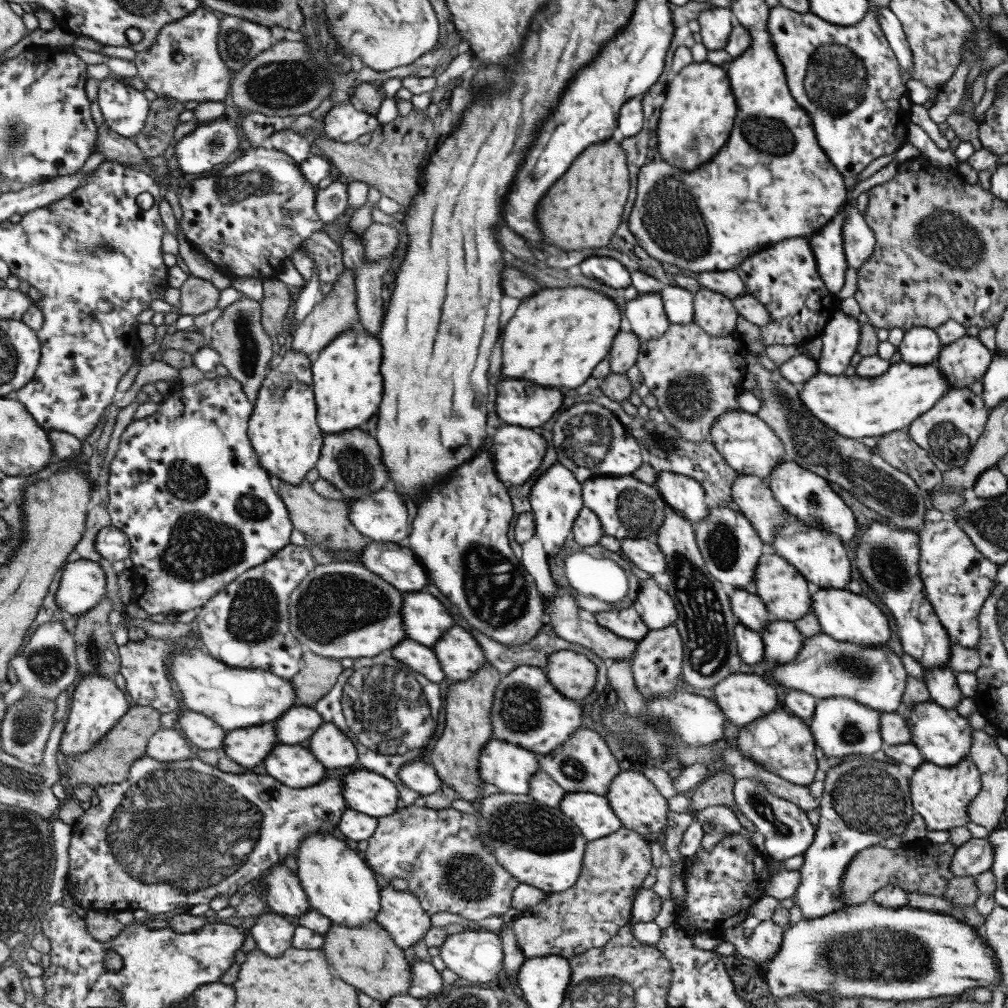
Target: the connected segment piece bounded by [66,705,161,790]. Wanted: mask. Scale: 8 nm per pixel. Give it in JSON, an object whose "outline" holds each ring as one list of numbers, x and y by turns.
{"outline":[[136,705,128,710,121,722,102,738,95,746,78,757,66,758,66,784,73,790,80,784,96,787,125,782,135,761,147,756,150,738,161,730,161,712,152,706]]}

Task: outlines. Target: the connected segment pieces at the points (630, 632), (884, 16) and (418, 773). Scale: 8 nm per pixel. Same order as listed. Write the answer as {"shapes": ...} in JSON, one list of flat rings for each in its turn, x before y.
{"shapes":[[[631,606,620,610,600,611,594,616,595,625,610,630,613,634,627,640,638,642,645,636,645,633,650,632]],[[887,9,881,10,876,17,880,31,883,33,890,49,896,56,898,66,908,70,910,76,912,60,909,45,905,40,905,35,901,28,901,23,898,21,898,18]],[[422,760,402,764,398,770,398,778,409,790,413,790,421,796,438,790,441,782,433,765,429,762,424,763]]]}

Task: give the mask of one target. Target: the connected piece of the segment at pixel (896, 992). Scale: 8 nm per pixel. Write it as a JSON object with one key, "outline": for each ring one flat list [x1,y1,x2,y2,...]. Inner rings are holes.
{"outline":[[863,902,857,905,847,905,843,910,824,914,823,916,814,919,800,919,790,927,785,927,782,932,782,941,779,948,775,951,775,956,757,967,757,973,767,984,767,988,773,997,781,999,782,997,790,997,797,994,817,994,824,992,831,996,839,998,867,997,877,1000,888,1000,895,1002,918,1001,919,999,935,998,935,996,949,996,961,994,963,991,968,991,976,986,983,986,991,989,992,986,997,986,1000,983,999,964,993,958,993,949,986,944,976,928,969,926,963,921,958,921,951,915,938,913,935,911,927,911,920,909,905,908,883,908,877,906,875,902]]}

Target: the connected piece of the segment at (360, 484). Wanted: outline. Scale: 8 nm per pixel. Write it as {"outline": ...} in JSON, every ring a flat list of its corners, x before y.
{"outline":[[360,427,344,430,341,433,326,433,322,456,316,468,320,477,331,482,339,492,343,493,343,500,349,502,383,489,383,485,391,480,387,475,386,466,382,463,381,446,369,432,361,430]]}

